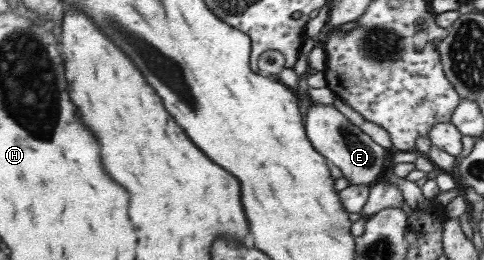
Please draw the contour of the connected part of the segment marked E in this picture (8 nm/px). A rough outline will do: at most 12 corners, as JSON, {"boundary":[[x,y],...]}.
{"boundary":[[313,102],[308,137],[351,185],[381,179],[386,148]]}

